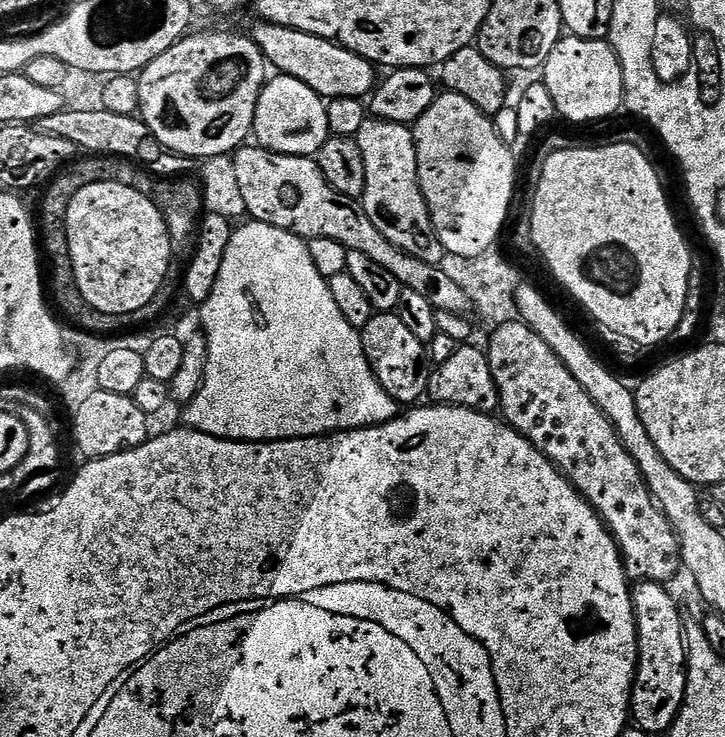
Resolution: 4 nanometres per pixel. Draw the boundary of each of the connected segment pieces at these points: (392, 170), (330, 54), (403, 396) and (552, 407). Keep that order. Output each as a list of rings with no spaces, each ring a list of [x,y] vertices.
[[[369,118],[362,122],[362,130],[358,130],[354,138],[358,142],[358,150],[362,150],[362,159],[366,161],[366,190],[362,203],[370,222],[378,226],[378,234],[394,242],[394,246],[407,256],[439,264],[446,253],[420,189],[413,129],[406,124]]]
[[[260,22],[257,25],[256,29],[251,29],[250,35],[262,50],[265,60],[279,75],[293,76],[298,78],[298,82],[306,82],[310,90],[314,90],[328,100],[355,96],[364,98],[376,87],[377,65],[354,54],[349,48],[343,48],[335,40],[324,40],[320,36],[306,34],[302,30],[267,22]]]
[[[376,312],[360,332],[360,341],[372,373],[378,378],[382,390],[386,390],[386,394],[390,394],[397,405],[416,406],[425,399],[430,375],[426,344],[425,341],[414,338],[413,332],[403,324],[400,316],[395,312]]]
[[[523,320],[497,324],[491,331],[486,351],[490,374],[494,374],[498,386],[503,419],[559,468],[594,506],[616,539],[629,581],[653,580],[655,584],[667,585],[668,580],[681,575],[678,538],[650,494],[638,462],[622,446],[610,418],[578,386],[570,370],[562,366],[562,358]]]

